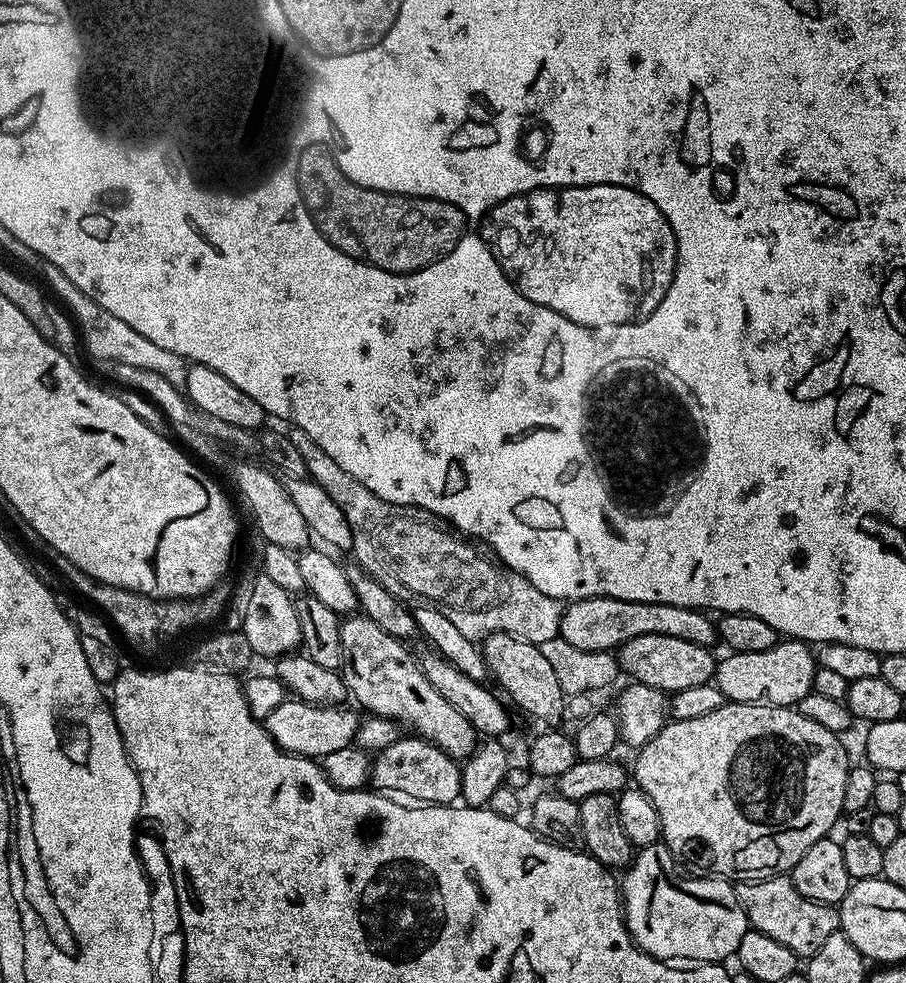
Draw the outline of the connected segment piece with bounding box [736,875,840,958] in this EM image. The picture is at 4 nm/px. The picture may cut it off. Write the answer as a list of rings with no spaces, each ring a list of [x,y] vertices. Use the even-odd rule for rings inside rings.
[[[787,875],[741,883],[736,888],[736,897],[740,899],[748,923],[755,931],[770,934],[770,938],[794,950],[798,958],[814,955],[818,946],[822,946],[822,942],[826,942],[826,938],[830,938],[830,934],[840,927],[840,914],[833,905],[802,898]]]

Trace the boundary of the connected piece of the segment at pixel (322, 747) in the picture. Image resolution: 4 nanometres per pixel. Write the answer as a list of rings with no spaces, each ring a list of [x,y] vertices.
[[[286,698],[282,706],[277,706],[262,723],[270,738],[274,738],[274,742],[283,752],[293,752],[295,756],[323,758],[355,741],[361,717],[356,716],[355,707],[348,707],[335,704],[308,704],[304,700]]]

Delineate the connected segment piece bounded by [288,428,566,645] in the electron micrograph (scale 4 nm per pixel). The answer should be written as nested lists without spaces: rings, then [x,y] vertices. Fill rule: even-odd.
[[[292,428],[288,437],[302,453],[308,471],[307,479],[322,486],[322,490],[326,490],[326,494],[330,494],[330,498],[334,498],[334,503],[342,509],[342,514],[346,514],[346,522],[350,522],[352,531],[351,555],[355,563],[367,570],[390,594],[401,598],[425,596],[428,599],[425,601],[431,602],[439,612],[446,614],[446,618],[450,618],[450,622],[454,622],[454,626],[458,626],[466,638],[477,642],[483,641],[492,632],[505,632],[535,645],[560,635],[565,601],[550,598],[550,594],[542,594],[534,582],[512,568],[505,568],[487,544],[465,538],[447,520],[441,520],[424,508],[395,504],[378,498],[378,494],[366,490],[358,478],[350,478],[350,474],[346,474],[346,470],[342,470],[342,466],[338,466],[338,462],[334,462],[334,458],[322,450],[322,446],[318,446],[318,442],[314,442],[314,438],[310,438],[310,434],[300,428]]]

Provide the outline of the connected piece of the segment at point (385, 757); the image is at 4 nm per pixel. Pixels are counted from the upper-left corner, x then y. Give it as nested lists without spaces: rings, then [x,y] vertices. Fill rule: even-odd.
[[[408,734],[394,742],[394,746],[386,746],[386,750],[375,753],[371,761],[370,784],[381,793],[399,794],[412,802],[423,802],[428,806],[452,806],[461,799],[460,769],[461,765],[446,755],[437,744]]]

